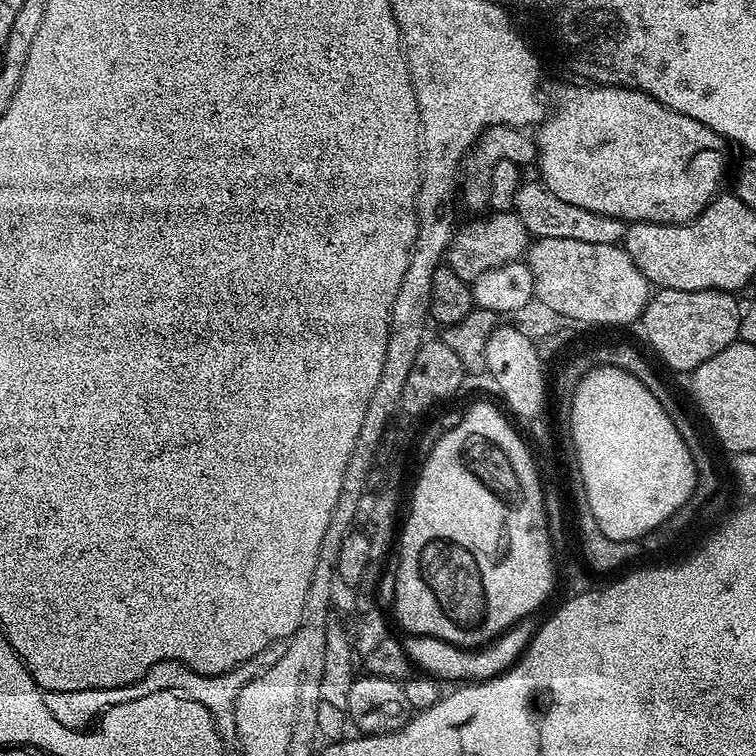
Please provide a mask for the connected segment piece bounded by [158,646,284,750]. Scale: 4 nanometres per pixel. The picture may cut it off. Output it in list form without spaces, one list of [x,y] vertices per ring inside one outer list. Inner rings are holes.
[[[280,646],[267,648],[262,650],[262,654],[242,662],[234,670],[223,672],[217,676],[203,676],[194,670],[190,670],[184,664],[178,663],[177,660],[163,660],[158,662],[158,664],[160,665],[160,672],[168,672],[168,687],[166,690],[179,692],[181,696],[206,706],[206,710],[216,722],[216,732],[220,736],[220,741],[225,748],[232,750],[238,744],[236,739],[236,703],[238,702],[238,694],[242,690],[242,686],[246,686],[246,682],[261,676],[270,666],[274,666],[274,662],[278,662],[278,658],[282,658],[283,653],[283,647]]]

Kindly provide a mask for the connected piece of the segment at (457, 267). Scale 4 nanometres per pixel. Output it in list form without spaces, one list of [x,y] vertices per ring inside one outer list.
[[[493,211],[483,218],[472,218],[468,225],[457,227],[450,246],[446,264],[452,268],[460,279],[471,282],[478,274],[486,274],[486,270],[494,270],[503,264],[519,261],[530,247],[530,233],[515,211]]]

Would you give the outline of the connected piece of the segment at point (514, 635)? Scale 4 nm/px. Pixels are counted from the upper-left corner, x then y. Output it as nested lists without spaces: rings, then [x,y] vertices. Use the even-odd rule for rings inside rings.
[[[531,616],[520,620],[496,640],[478,649],[456,647],[441,639],[414,634],[405,635],[401,643],[411,663],[423,673],[442,682],[448,680],[450,684],[480,683],[507,672],[521,658],[539,628],[540,622],[536,619],[537,617]]]

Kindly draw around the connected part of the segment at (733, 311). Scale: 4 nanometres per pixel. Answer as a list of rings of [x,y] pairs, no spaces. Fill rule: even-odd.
[[[661,288],[649,299],[640,315],[639,327],[644,327],[644,336],[648,344],[676,372],[691,374],[706,358],[714,358],[718,350],[726,350],[726,346],[737,343],[742,305],[730,292],[718,290],[670,290]]]

